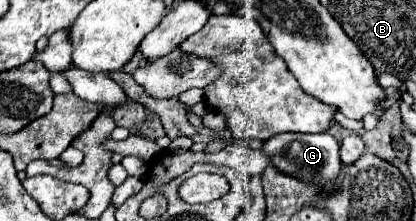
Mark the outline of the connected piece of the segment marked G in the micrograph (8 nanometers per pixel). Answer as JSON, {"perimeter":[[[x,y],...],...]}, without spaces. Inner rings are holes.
{"perimeter":[[[279,134],[267,140],[263,150],[271,156],[273,166],[285,170],[285,174],[309,178],[311,182],[329,182],[329,178],[337,178],[337,170],[341,170],[339,144],[329,134]]]}

